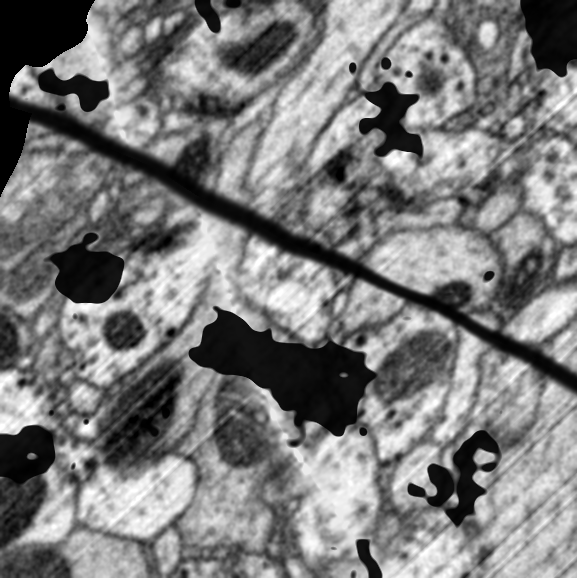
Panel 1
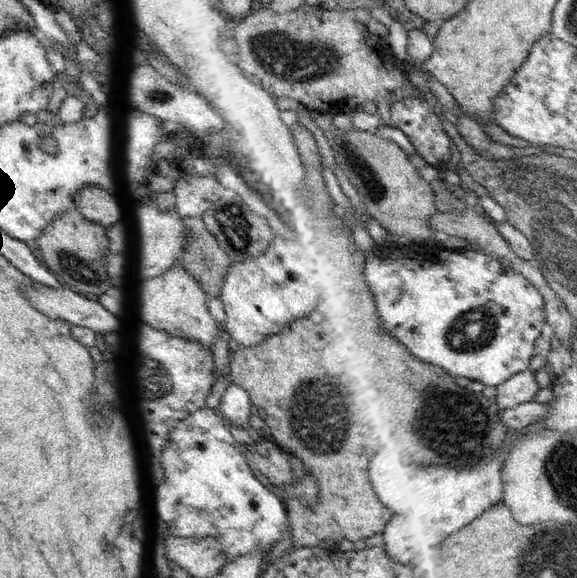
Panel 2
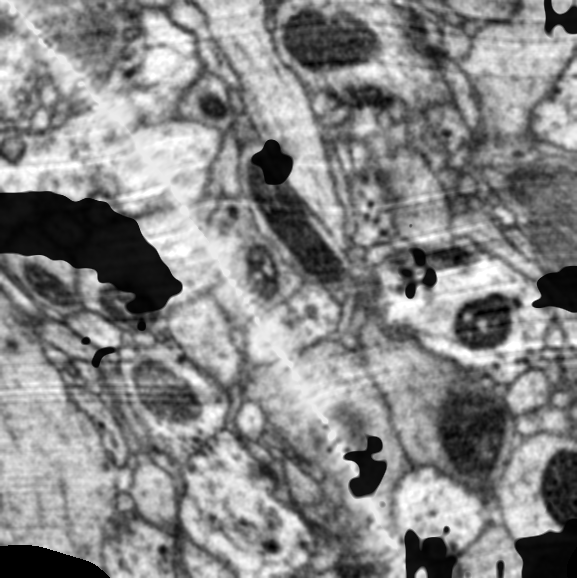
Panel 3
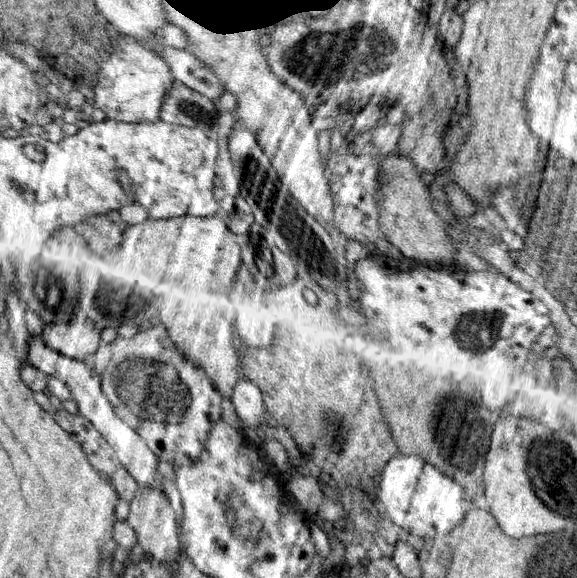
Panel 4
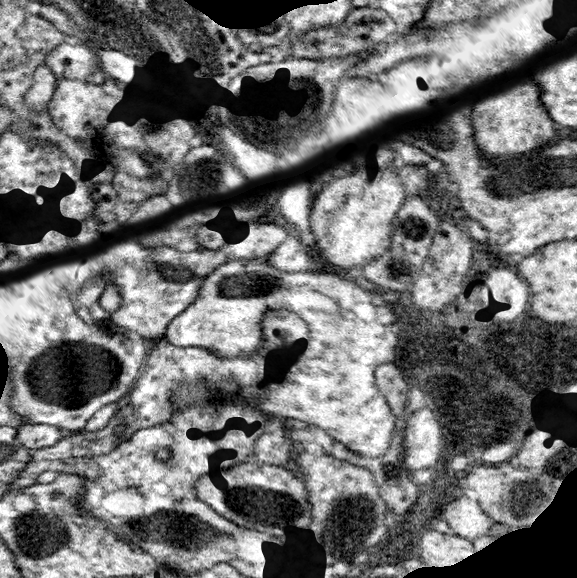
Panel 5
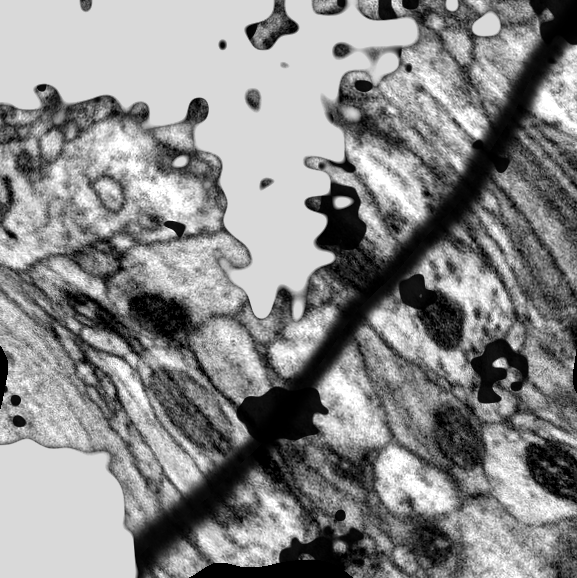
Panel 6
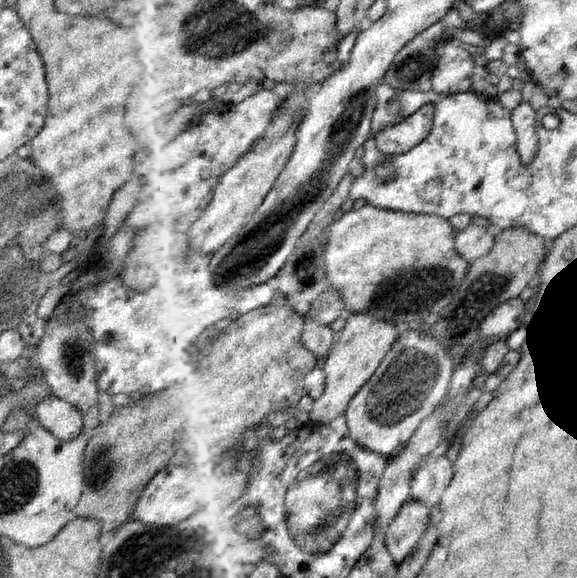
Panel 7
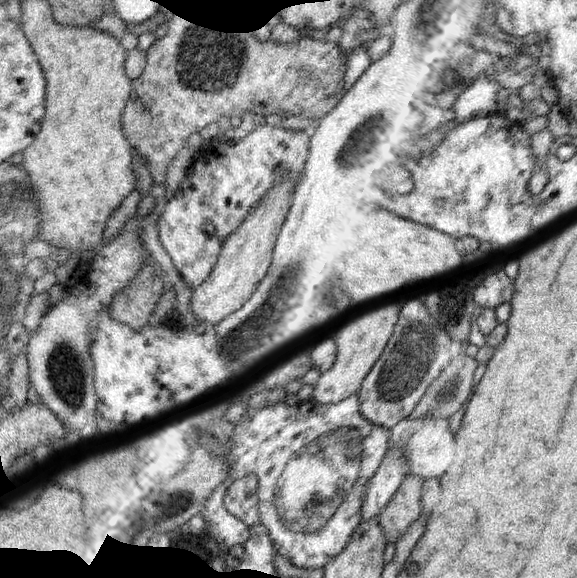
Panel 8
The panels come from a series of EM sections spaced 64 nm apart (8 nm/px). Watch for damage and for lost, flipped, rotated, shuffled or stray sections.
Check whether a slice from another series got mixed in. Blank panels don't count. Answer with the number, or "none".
5

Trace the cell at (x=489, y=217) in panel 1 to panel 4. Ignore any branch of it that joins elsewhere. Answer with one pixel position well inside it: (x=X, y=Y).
(x=98, y=230)

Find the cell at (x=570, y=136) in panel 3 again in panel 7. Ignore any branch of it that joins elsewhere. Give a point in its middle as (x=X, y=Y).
(x=0, y=104)

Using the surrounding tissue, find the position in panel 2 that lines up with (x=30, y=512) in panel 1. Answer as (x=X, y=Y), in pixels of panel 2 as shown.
(x=555, y=491)

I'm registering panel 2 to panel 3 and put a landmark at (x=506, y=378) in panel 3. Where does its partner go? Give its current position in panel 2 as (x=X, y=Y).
(x=493, y=382)

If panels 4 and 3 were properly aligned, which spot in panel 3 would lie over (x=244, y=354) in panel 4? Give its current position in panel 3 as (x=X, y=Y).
(x=250, y=374)

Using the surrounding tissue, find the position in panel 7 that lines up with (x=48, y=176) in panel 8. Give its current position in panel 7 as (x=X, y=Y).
(x=50, y=169)

